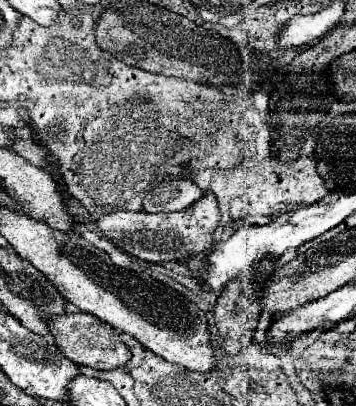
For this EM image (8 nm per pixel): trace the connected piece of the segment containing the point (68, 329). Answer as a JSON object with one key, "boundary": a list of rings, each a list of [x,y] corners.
{"boundary":[[[67,313],[61,317],[53,317],[49,321],[49,329],[55,337],[57,347],[77,365],[89,365],[93,369],[111,371],[117,367],[125,367],[131,361],[129,347],[121,341],[121,337],[101,319],[95,319],[89,313]]]}

